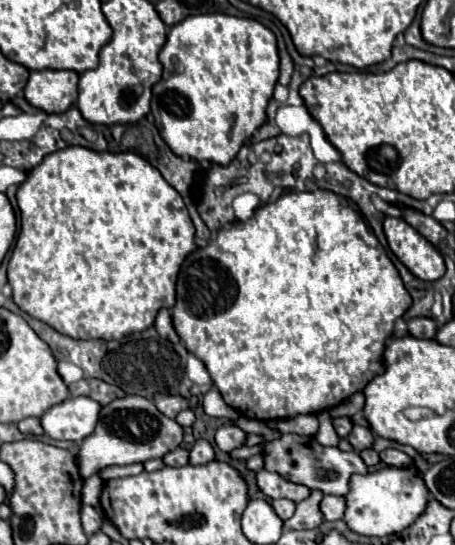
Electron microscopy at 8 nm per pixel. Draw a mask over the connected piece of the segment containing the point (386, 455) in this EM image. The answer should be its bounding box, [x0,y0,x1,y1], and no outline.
[380,448,412,466]

